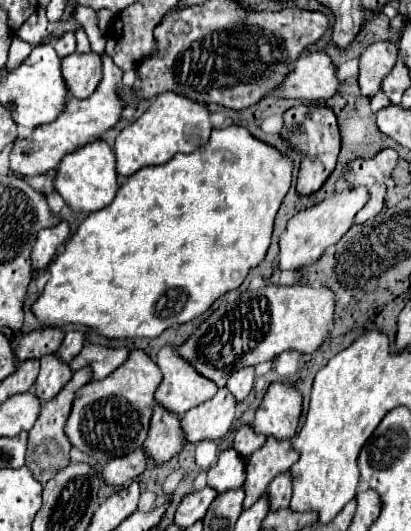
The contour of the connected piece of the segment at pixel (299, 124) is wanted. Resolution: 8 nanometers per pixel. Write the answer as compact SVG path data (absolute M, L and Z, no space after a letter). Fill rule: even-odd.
M299 105L291 107L283 113L283 129L279 133L283 141L301 153L301 167L297 177L297 193L299 195L311 195L321 189L321 185L327 181L331 171L335 169L341 139L339 139L339 127L335 113L329 107L321 105Z

